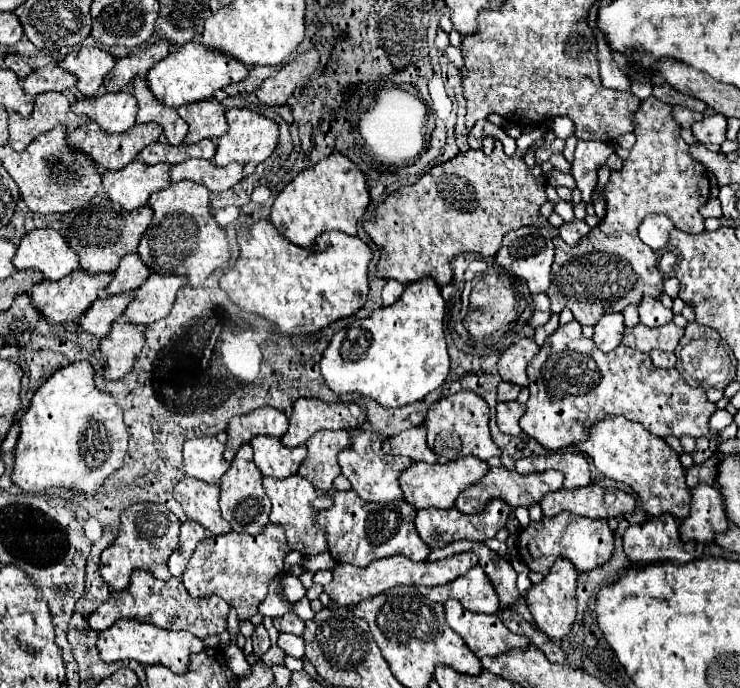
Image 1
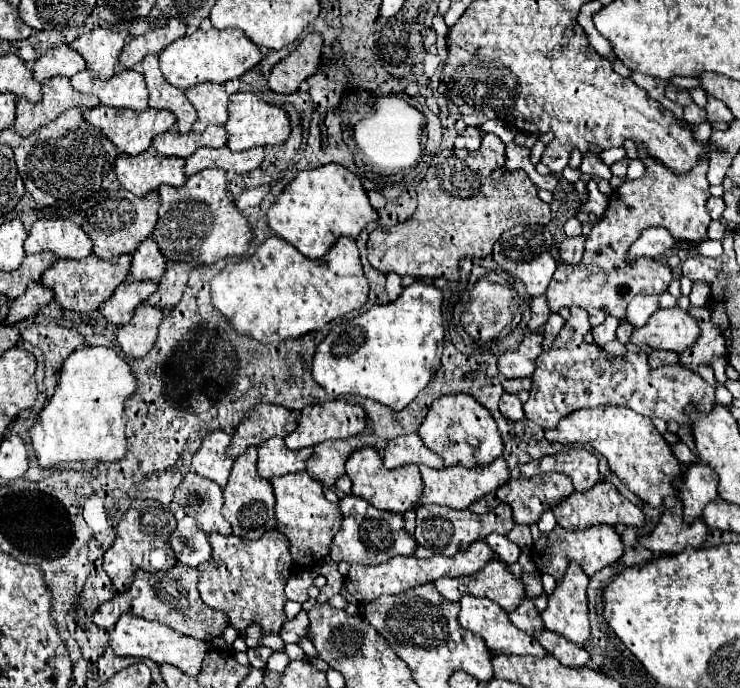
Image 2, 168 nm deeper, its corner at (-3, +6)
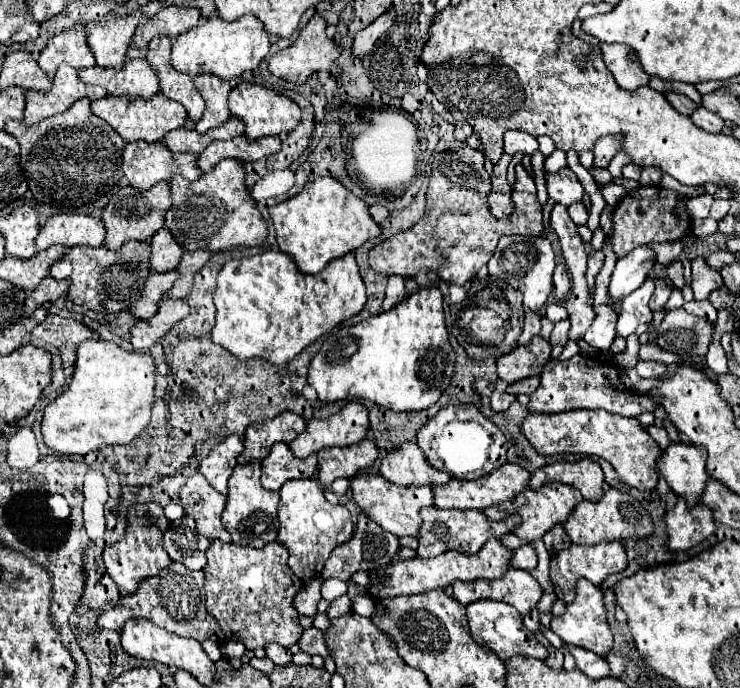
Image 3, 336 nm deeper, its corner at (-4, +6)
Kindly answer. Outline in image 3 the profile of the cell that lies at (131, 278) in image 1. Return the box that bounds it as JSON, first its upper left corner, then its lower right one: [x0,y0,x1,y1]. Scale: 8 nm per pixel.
[150,227,182,273]

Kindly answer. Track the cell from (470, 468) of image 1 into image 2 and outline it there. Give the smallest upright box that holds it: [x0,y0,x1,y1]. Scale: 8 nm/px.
[404,457,509,535]

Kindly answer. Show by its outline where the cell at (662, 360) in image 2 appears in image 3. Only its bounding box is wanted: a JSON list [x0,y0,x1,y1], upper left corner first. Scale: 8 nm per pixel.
[636,361,666,379]

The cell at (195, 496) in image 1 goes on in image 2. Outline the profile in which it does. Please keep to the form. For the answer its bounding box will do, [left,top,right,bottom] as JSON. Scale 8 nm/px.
[175,473,231,535]

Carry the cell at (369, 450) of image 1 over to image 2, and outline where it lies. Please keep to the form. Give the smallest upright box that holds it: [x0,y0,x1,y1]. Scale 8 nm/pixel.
[345,445,421,513]

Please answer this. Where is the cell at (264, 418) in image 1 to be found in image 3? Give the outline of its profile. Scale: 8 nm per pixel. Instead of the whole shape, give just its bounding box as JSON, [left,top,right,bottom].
[238,413,306,463]

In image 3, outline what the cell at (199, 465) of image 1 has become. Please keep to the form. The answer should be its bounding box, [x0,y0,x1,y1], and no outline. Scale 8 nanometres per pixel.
[200,435,244,495]

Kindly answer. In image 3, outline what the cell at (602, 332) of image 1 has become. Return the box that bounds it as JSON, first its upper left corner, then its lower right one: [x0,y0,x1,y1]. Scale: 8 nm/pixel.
[584,305,616,351]

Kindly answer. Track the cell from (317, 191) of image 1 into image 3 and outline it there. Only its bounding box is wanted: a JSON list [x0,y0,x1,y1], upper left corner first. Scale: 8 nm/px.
[270,177,382,275]

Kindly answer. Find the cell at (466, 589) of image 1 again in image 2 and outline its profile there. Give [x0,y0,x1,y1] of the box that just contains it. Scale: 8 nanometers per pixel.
[435,559,525,611]

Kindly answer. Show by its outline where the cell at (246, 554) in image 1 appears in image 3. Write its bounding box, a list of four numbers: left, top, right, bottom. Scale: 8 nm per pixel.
[206,541,304,651]

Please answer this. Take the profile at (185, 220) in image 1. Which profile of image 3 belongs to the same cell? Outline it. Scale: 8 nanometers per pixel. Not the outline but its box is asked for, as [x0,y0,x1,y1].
[166,159,268,253]

